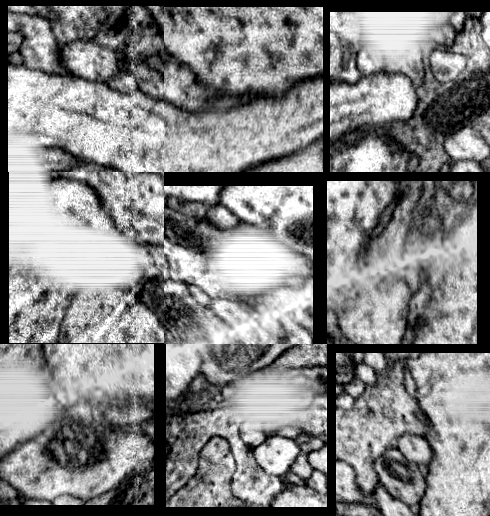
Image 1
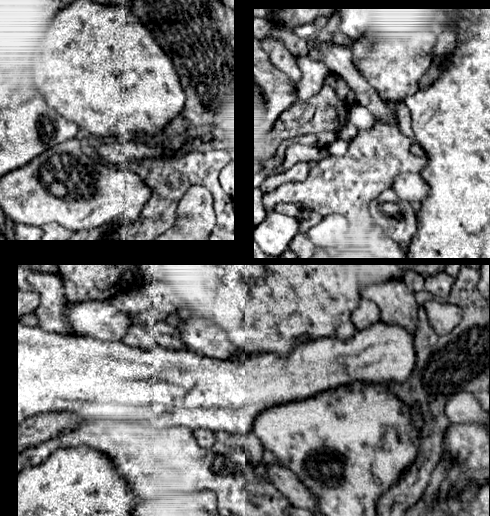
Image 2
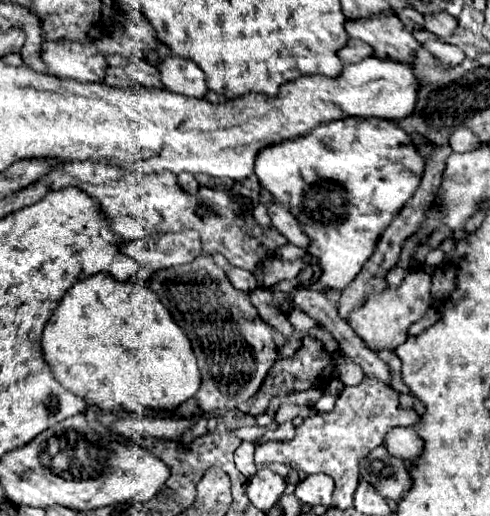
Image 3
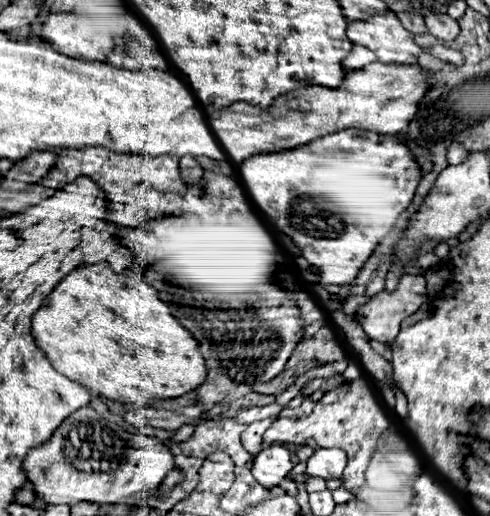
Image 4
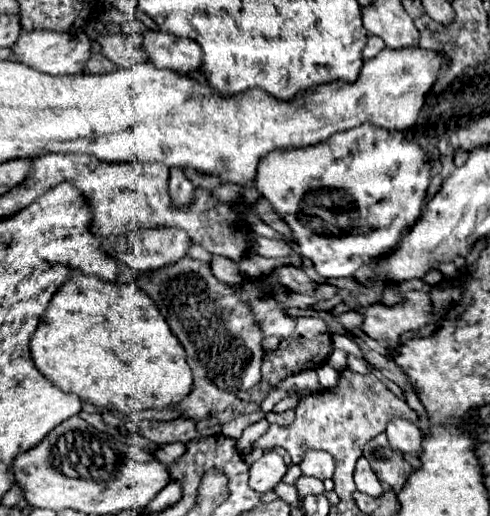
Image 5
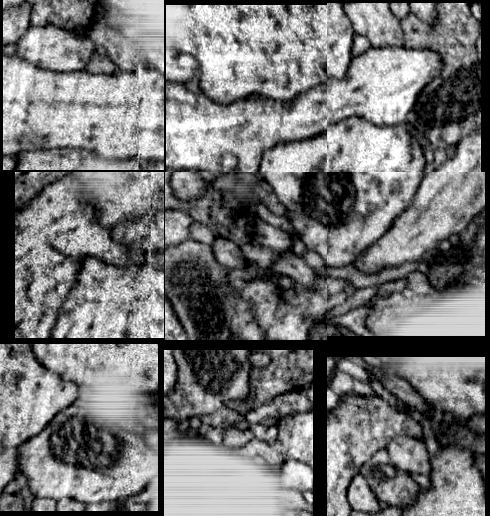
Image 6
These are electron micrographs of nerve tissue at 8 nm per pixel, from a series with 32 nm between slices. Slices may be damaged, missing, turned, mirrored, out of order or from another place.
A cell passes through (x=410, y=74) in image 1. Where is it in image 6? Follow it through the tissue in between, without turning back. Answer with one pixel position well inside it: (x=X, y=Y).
(x=370, y=11)

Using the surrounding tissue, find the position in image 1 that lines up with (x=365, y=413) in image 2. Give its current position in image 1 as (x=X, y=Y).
(x=367, y=160)

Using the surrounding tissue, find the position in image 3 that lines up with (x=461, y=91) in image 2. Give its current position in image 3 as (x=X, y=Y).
(x=455, y=336)

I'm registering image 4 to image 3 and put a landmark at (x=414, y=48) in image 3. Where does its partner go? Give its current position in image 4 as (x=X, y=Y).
(x=417, y=54)

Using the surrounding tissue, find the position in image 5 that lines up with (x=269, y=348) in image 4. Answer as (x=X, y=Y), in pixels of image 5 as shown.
(x=242, y=357)

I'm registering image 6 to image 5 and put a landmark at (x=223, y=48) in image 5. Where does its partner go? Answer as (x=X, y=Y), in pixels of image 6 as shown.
(x=223, y=62)

